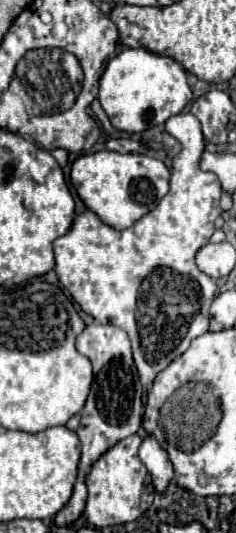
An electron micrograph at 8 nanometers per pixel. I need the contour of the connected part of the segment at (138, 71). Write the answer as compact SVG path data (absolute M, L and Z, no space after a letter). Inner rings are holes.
M123 49L101 77L99 95L111 125L123 133L141 133L163 125L171 115L177 115L191 101L191 89L187 85L187 73L171 57L155 55L145 49Z

